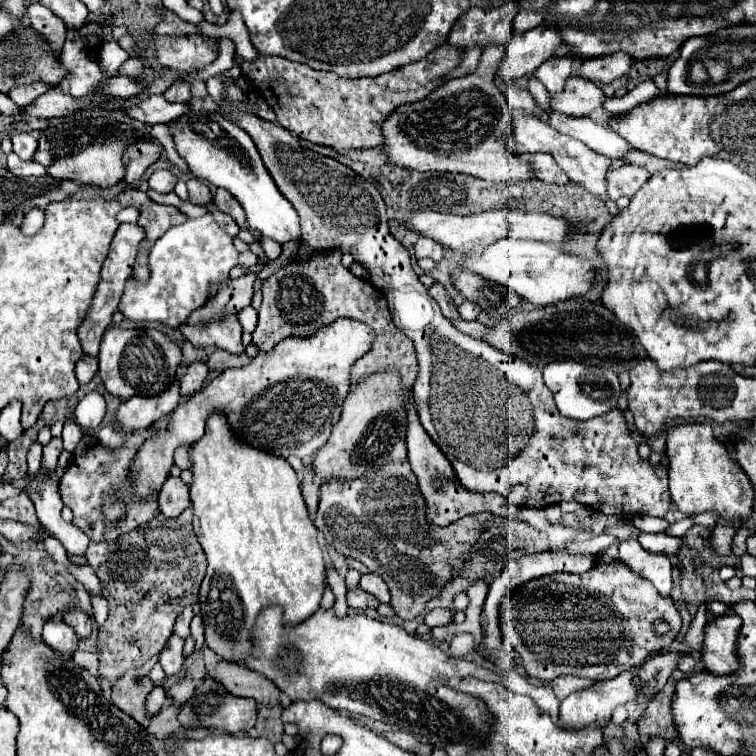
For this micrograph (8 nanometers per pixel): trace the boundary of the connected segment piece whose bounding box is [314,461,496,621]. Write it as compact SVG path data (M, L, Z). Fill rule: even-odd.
M404 461L384 465L374 477L362 477L348 483L328 481L322 485L314 525L338 553L360 559L370 571L376 571L384 579L392 595L392 607L408 621L418 617L426 603L438 597L438 591L452 581L456 573L452 561L468 561L470 549L476 545L486 523L494 517L494 513L484 511L462 517L448 527L432 525L416 475L408 461Z

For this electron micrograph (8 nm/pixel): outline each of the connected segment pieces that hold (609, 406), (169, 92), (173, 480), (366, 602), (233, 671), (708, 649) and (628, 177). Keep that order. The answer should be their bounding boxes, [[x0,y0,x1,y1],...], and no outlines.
[[544,361,622,421],[164,81,190,101],[158,477,190,517],[346,589,380,609],[206,661,280,705],[700,615,742,675],[606,163,650,201]]

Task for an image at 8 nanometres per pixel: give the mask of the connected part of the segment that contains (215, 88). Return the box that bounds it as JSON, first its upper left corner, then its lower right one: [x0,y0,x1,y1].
[206,77,222,103]

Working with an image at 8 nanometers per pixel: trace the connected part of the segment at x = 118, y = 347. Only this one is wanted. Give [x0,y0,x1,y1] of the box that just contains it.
[98,327,182,399]

